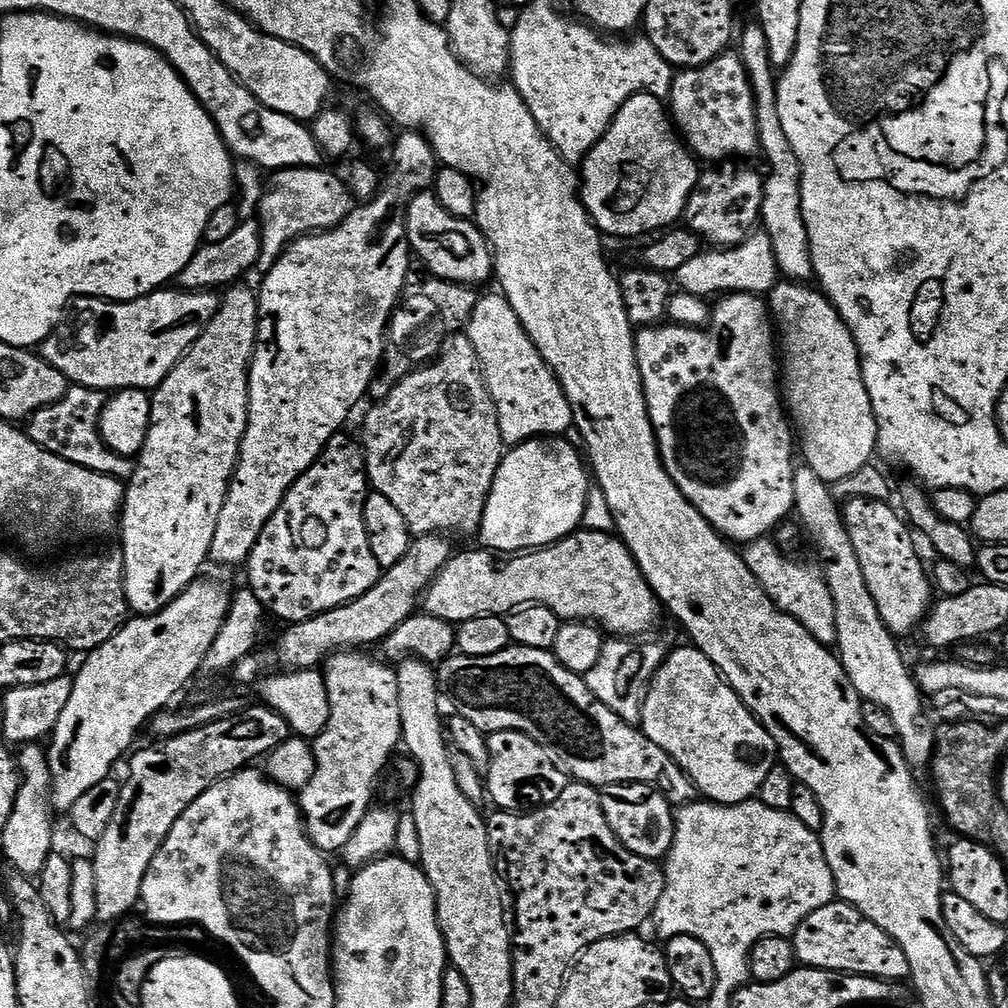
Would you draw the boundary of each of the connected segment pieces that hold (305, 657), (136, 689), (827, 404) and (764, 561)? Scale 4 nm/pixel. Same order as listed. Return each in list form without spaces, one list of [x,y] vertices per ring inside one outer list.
[[[440,534],[415,537],[402,562],[387,569],[379,582],[366,590],[366,594],[334,610],[326,610],[308,620],[287,625],[276,644],[276,660],[281,664],[279,667],[284,670],[312,670],[341,650],[360,650],[368,646],[364,644],[379,645],[391,632],[398,630],[406,618],[413,616],[418,601],[428,591],[433,578],[452,559],[454,548],[444,540],[447,539]]]
[[[197,578],[162,610],[129,619],[107,642],[83,657],[84,665],[72,680],[70,702],[66,702],[66,710],[62,710],[62,718],[58,718],[56,729],[50,734],[52,745],[46,748],[52,775],[52,807],[57,813],[71,813],[74,802],[86,790],[105,783],[111,777],[108,775],[112,767],[129,755],[136,731],[143,724],[145,727],[157,712],[165,711],[171,705],[168,703],[195,678],[196,671],[203,669],[206,654],[210,654],[210,646],[214,646],[214,638],[218,638],[218,630],[222,630],[222,622],[232,604],[230,588],[216,580],[204,579]]]
[[[800,282],[777,283],[767,293],[766,303],[782,345],[782,396],[798,437],[799,451],[800,448],[804,451],[803,463],[814,470],[814,474],[818,474],[818,478],[822,478],[825,484],[831,486],[873,463],[877,455],[877,427],[870,394],[866,390],[866,382],[860,369],[860,352],[856,349],[854,338],[823,291],[808,287],[812,286],[805,286]]]
[[[772,538],[753,540],[743,549],[742,555],[754,578],[758,578],[768,597],[783,612],[802,622],[802,626],[806,626],[806,630],[810,630],[810,634],[814,634],[820,644],[835,645],[834,600],[830,598],[830,590],[824,577],[815,567],[799,568],[794,561],[787,560],[789,557],[777,547],[775,539]]]

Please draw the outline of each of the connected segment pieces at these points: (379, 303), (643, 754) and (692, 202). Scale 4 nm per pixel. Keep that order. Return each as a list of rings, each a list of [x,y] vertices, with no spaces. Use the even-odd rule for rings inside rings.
[[[404,130],[401,136],[394,140],[392,152],[392,173],[383,177],[380,190],[371,200],[353,207],[347,218],[336,228],[330,228],[326,232],[314,232],[306,236],[299,236],[297,240],[285,248],[273,268],[267,269],[263,274],[264,285],[258,288],[258,299],[260,302],[260,317],[258,318],[258,334],[256,335],[256,349],[252,355],[252,363],[248,366],[248,421],[244,437],[240,443],[240,457],[236,463],[236,472],[232,475],[232,481],[226,494],[226,502],[222,502],[222,514],[218,514],[218,526],[214,526],[214,542],[210,542],[208,551],[211,563],[216,564],[240,564],[247,565],[248,556],[254,550],[254,542],[258,542],[258,534],[270,522],[274,510],[286,498],[290,486],[314,466],[314,462],[323,454],[324,447],[328,445],[328,439],[337,435],[340,428],[348,420],[348,415],[360,404],[360,399],[369,395],[369,388],[381,367],[380,359],[384,356],[384,327],[388,324],[388,315],[396,304],[396,299],[401,299],[405,291],[405,283],[409,279],[408,256],[410,260],[410,249],[406,243],[404,234],[404,213],[409,200],[418,192],[431,189],[436,183],[438,161],[436,152],[430,146],[428,139],[415,130]]]
[[[510,646],[487,658],[470,658],[453,654],[435,669],[440,695],[453,704],[455,715],[474,722],[485,734],[493,732],[521,732],[552,755],[557,766],[573,781],[591,784],[599,790],[611,784],[648,784],[657,788],[668,803],[683,806],[697,799],[696,787],[691,778],[662,750],[646,738],[637,725],[627,724],[614,710],[607,708],[588,688],[587,679],[581,673],[566,670],[553,652],[547,648],[521,648]]]
[[[724,162],[721,163],[719,166],[712,166],[712,168],[707,172],[707,170],[701,171],[700,180],[696,183],[696,188],[693,189],[692,193],[688,198],[688,204],[684,207],[684,213],[682,215],[683,223],[686,225],[688,231],[693,232],[695,236],[697,236],[701,241],[704,240],[706,243],[705,245],[708,246],[715,246],[716,248],[732,248],[736,244],[740,244],[741,241],[745,239],[755,228],[757,227],[758,221],[760,219],[760,206],[762,204],[762,194],[764,193],[764,177],[761,175],[759,171],[755,172],[752,168],[747,168],[747,163],[744,162]]]

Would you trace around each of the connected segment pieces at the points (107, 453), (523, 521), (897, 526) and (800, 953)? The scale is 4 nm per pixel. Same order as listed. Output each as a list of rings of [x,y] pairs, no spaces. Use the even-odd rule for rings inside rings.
[[[69,387],[67,394],[58,403],[46,406],[42,410],[35,412],[33,416],[28,417],[26,421],[27,436],[38,446],[42,446],[42,450],[46,450],[58,458],[66,458],[66,462],[74,462],[78,466],[86,466],[90,470],[101,472],[107,476],[117,478],[131,477],[134,467],[133,461],[127,456],[120,456],[112,452],[104,445],[100,437],[99,418],[105,403],[105,393],[98,391],[96,388]]]
[[[537,438],[505,451],[498,474],[494,474],[480,523],[478,540],[485,544],[481,544],[485,549],[496,554],[519,554],[546,548],[581,527],[580,519],[588,504],[590,476],[578,448],[576,453],[575,446],[566,441],[564,438]]]
[[[854,496],[843,505],[842,515],[850,542],[854,542],[854,554],[858,554],[858,566],[862,566],[862,578],[866,578],[866,586],[870,588],[870,598],[874,598],[874,606],[878,606],[878,614],[882,614],[882,622],[892,631],[892,635],[903,638],[907,632],[915,628],[917,631],[923,625],[934,600],[934,584],[929,573],[928,576],[924,573],[924,564],[916,553],[916,544],[912,541],[913,529],[906,523],[905,517],[890,505],[888,500]]]
[[[833,902],[814,910],[798,926],[791,937],[796,959],[803,967],[817,968],[827,972],[845,972],[851,976],[873,976],[879,980],[897,982],[910,977],[910,962],[902,954],[902,946],[886,934],[870,918],[866,918],[854,906]]]

